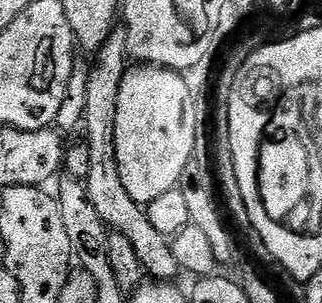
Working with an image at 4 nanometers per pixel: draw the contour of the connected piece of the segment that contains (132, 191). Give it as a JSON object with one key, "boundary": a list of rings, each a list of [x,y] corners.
{"boundary":[[[134,65],[127,70],[124,81],[120,85],[120,101],[118,102],[119,111],[116,113],[116,161],[120,169],[120,181],[124,185],[124,189],[128,189],[128,197],[132,197],[132,201],[140,204],[151,203],[156,197],[161,197],[163,193],[175,190],[178,186],[179,179],[184,173],[184,165],[188,165],[188,157],[194,148],[194,138],[196,137],[196,128],[200,125],[198,119],[198,103],[196,98],[189,92],[188,85],[185,84],[184,74],[176,71],[168,71],[164,67],[156,67],[153,65]]]}

